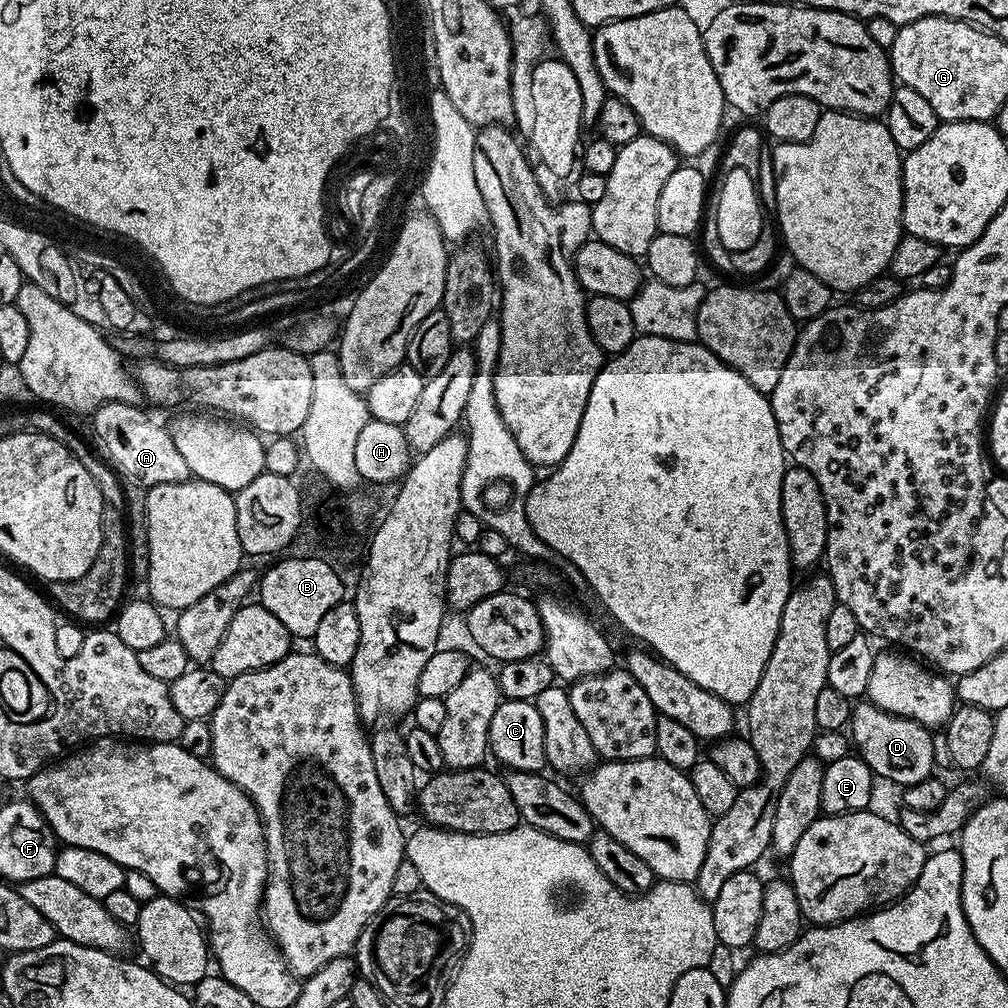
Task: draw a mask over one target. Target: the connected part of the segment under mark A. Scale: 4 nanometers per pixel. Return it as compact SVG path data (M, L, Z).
M110 402L91 413L92 432L100 443L99 451L129 485L140 487L137 489L147 490L166 482L186 482L192 471L182 459L178 446L174 446L174 438L163 423L151 420L142 409L134 404Z

